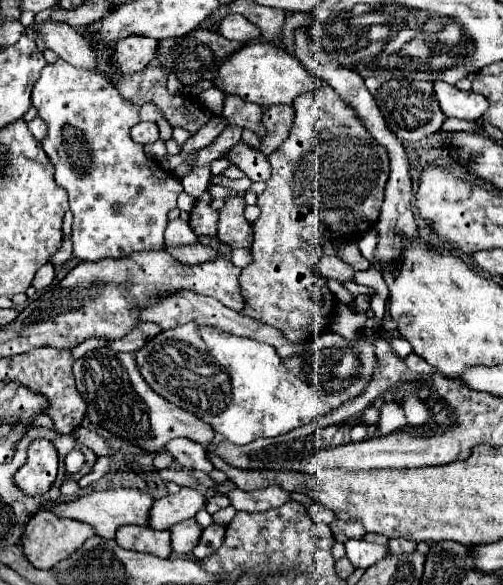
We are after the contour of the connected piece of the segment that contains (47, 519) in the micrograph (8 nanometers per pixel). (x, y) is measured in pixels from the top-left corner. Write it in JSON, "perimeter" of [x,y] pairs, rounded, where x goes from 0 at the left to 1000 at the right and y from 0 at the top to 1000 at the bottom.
{"perimeter":[[[87,870],[76,874],[60,894],[52,897],[52,908],[44,915],[44,932],[48,932],[48,945],[56,952],[56,959],[76,969],[76,973],[99,973],[107,969],[115,959],[139,952],[139,945],[147,945],[151,938],[159,938],[159,932],[167,932],[171,921],[187,918],[187,901],[171,897],[163,891],[147,891],[147,887],[123,887],[115,884],[103,870]]]}

